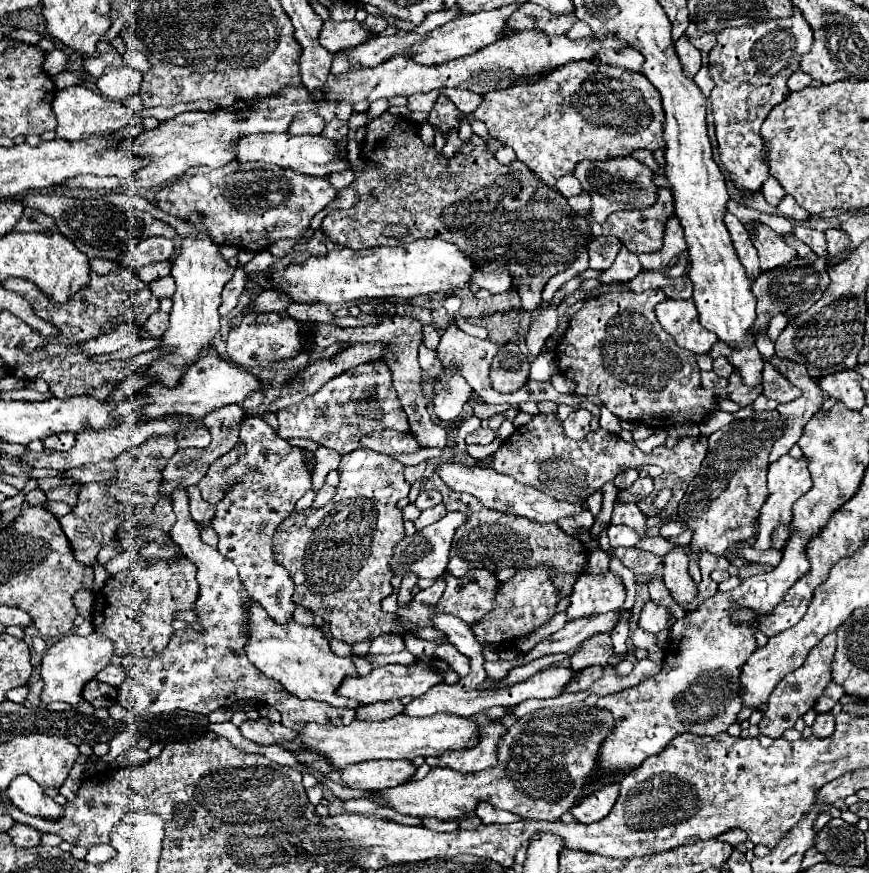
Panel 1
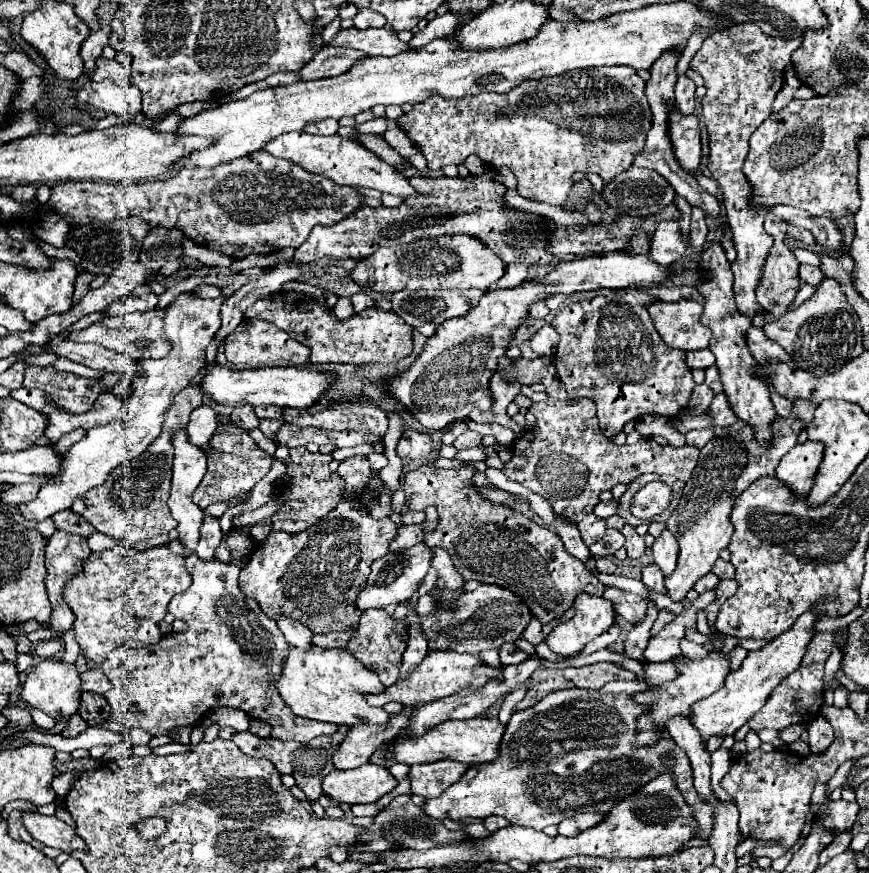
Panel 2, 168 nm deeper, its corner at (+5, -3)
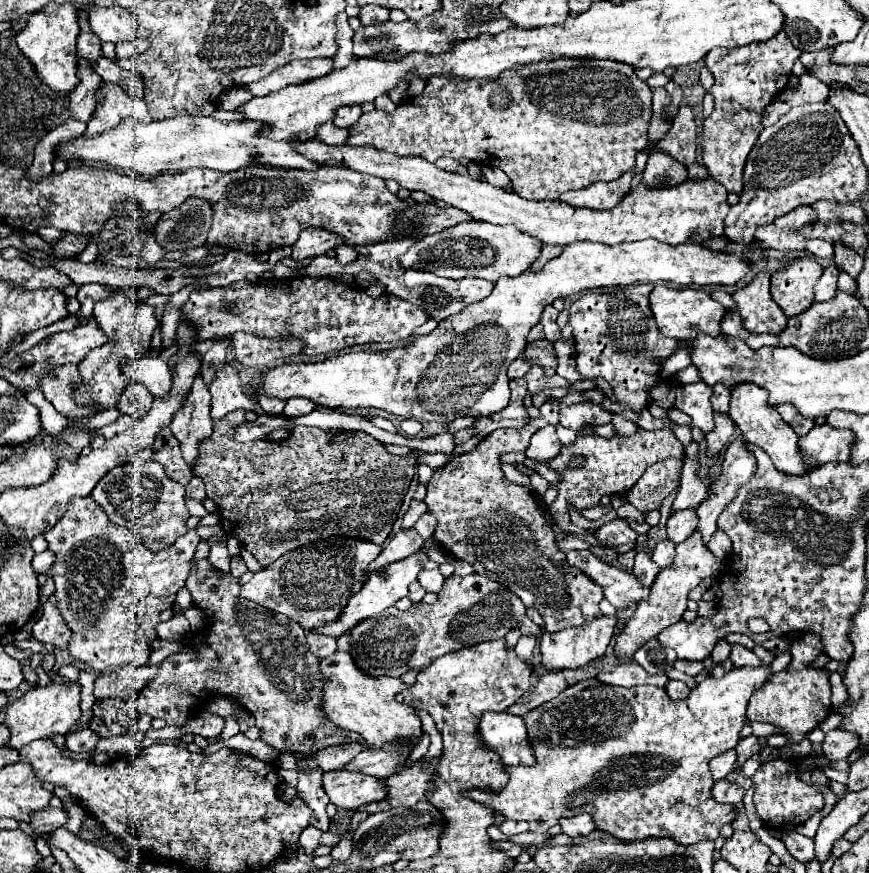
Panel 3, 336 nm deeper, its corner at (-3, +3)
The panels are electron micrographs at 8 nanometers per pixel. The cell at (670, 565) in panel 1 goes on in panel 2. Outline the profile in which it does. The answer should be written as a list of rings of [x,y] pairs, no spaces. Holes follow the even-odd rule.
[[[665,528],[665,530],[661,532],[661,536],[655,538],[651,550],[653,550],[655,564],[663,570],[665,576],[669,576],[669,574],[673,572],[673,568],[677,566],[677,552],[679,552],[679,546],[677,546],[675,536]]]

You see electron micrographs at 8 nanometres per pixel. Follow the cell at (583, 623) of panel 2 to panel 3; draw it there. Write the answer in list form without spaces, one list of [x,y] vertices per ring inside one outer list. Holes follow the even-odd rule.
[[[597,616],[595,620],[591,622],[585,622],[577,628],[565,628],[561,632],[555,632],[555,634],[549,634],[549,632],[543,632],[539,636],[541,640],[541,654],[543,654],[543,666],[549,668],[549,670],[561,670],[561,668],[577,668],[577,666],[583,666],[599,656],[605,654],[609,642],[611,642],[611,636],[613,636],[613,630],[617,626],[617,616]]]

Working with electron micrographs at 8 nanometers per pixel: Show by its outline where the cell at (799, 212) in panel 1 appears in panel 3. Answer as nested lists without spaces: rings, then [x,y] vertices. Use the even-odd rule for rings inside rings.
[[[807,240],[807,252],[817,258],[831,258],[833,246],[827,240]]]

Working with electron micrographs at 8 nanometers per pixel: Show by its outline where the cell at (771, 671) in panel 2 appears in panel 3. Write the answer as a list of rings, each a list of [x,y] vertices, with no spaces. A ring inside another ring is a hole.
[[[741,666],[733,668],[721,680],[707,678],[691,690],[689,700],[673,702],[661,686],[609,686],[603,682],[581,680],[567,686],[557,698],[537,706],[525,714],[529,744],[535,754],[535,766],[507,766],[509,782],[505,788],[491,792],[473,788],[467,796],[497,814],[511,820],[529,822],[533,832],[545,834],[561,818],[589,812],[597,830],[623,840],[645,840],[671,836],[675,842],[693,844],[701,840],[717,840],[723,824],[733,822],[733,804],[713,800],[713,778],[709,760],[739,742],[739,732],[745,726],[745,712],[753,692],[761,690],[771,678],[771,666]]]

